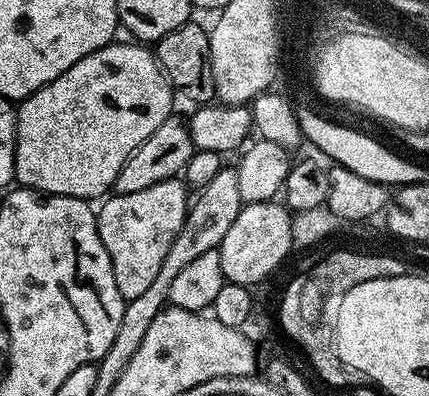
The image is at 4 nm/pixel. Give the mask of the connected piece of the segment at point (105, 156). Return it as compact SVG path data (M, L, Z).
M113 42L99 48L94 54L82 58L82 62L74 62L74 66L66 70L66 74L54 78L54 82L42 86L42 90L38 90L33 96L19 101L16 114L16 180L23 187L32 188L35 192L47 192L49 196L73 196L79 200L95 201L95 196L103 197L115 185L122 166L131 158L133 150L142 146L142 142L146 142L146 138L150 138L150 134L154 134L154 130L158 130L158 126L162 126L162 122L173 115L174 89L164 77L164 71L158 66L153 49L140 42L131 43Z

